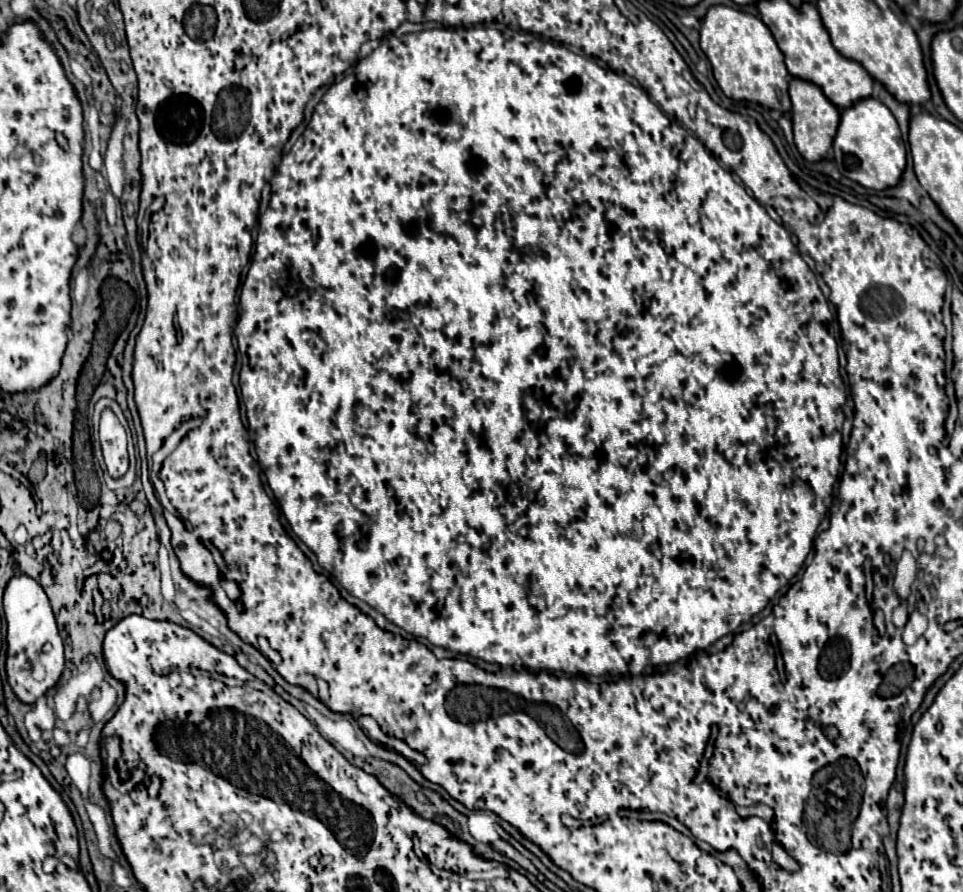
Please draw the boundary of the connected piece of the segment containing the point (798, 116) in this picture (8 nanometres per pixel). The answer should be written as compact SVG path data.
M791 79L789 95L791 95L791 103L793 103L795 145L807 161L817 163L829 155L831 141L835 137L835 129L839 127L839 109L823 95L823 91L817 85L803 81L803 79Z

